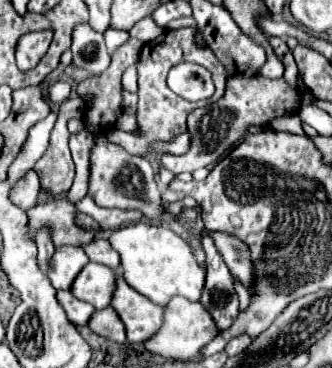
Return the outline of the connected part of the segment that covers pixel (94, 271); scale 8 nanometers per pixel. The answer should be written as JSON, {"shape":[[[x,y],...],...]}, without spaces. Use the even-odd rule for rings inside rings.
{"shape":[[[88,262],[84,272],[76,278],[76,284],[72,284],[72,294],[84,302],[90,302],[96,310],[108,308],[116,290],[116,278],[116,270],[104,264]]]}

